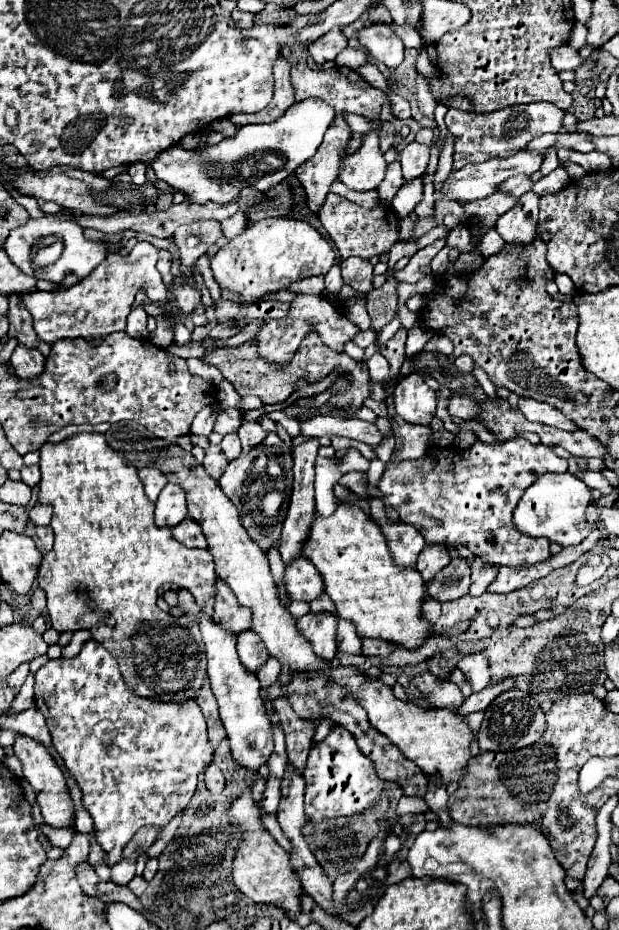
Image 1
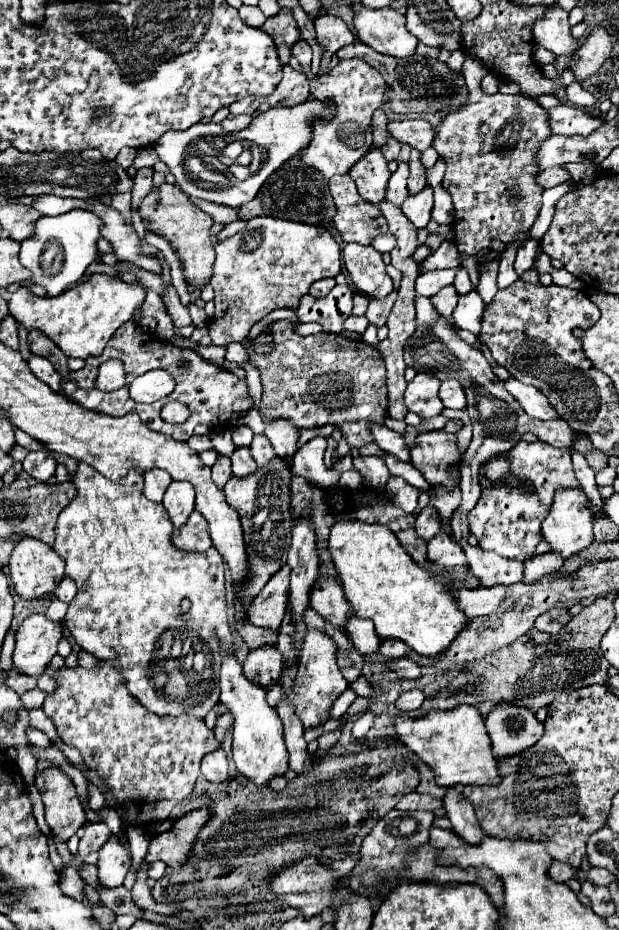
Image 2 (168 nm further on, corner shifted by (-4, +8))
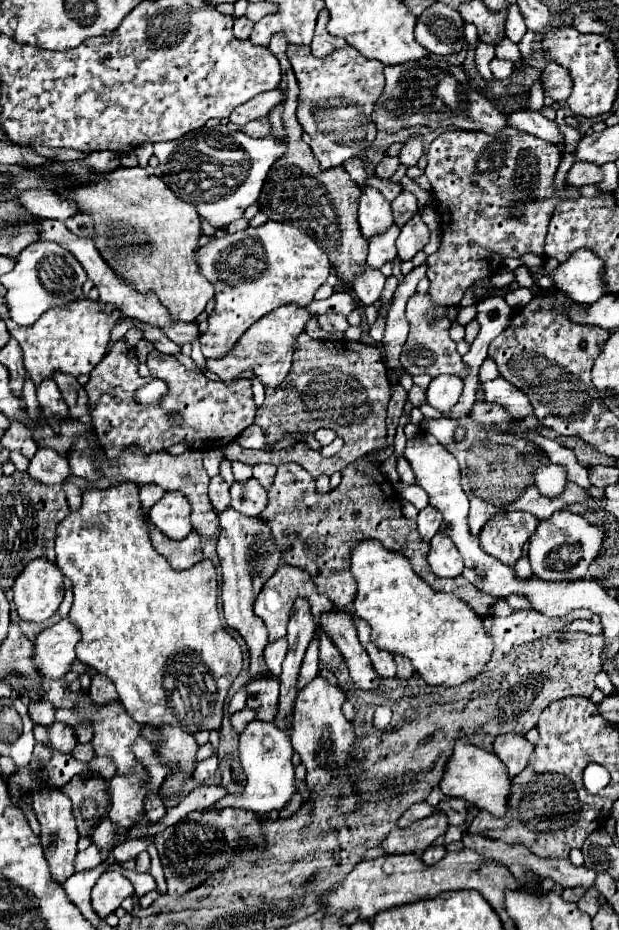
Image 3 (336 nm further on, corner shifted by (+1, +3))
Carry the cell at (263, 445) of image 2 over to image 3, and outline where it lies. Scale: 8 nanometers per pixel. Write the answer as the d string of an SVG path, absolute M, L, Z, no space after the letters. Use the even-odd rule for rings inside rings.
M256 464L254 466L254 478L268 490L274 482L274 476L276 476L276 466L272 464Z

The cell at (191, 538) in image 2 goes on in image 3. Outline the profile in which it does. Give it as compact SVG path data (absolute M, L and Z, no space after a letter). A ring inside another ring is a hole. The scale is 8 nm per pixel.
M150 524L150 540L156 548L158 554L162 554L174 570L186 570L202 560L202 550L200 550L200 536L192 532L184 540L170 540L164 536L156 526Z

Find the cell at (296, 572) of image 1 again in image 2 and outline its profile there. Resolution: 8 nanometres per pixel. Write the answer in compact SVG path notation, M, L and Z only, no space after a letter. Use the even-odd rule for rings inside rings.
M319 575L319 581L311 589L311 607L325 619L337 627L345 627L351 607L341 591L341 585L331 575Z

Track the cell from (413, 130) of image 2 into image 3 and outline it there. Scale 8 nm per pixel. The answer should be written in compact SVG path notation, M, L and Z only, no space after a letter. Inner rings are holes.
M412 136L412 138L404 144L404 148L402 148L400 156L398 156L398 158L400 158L400 164L406 166L406 168L416 166L416 162L418 162L420 156L422 156L422 152L424 152L424 146L422 146L420 136Z

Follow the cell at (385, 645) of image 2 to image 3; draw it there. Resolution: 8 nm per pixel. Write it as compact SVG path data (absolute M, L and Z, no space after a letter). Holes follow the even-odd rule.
M394 656L396 658L396 666L398 666L398 672L396 672L396 678L400 680L408 680L412 674L414 674L414 668L410 664L410 660L406 660L404 656Z

